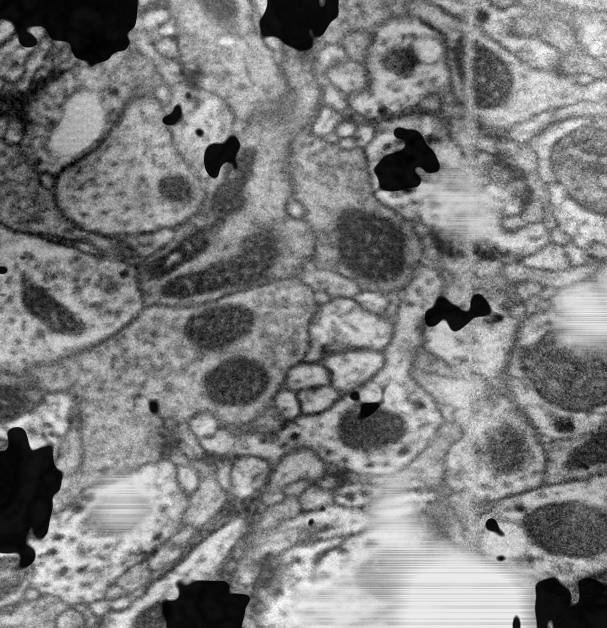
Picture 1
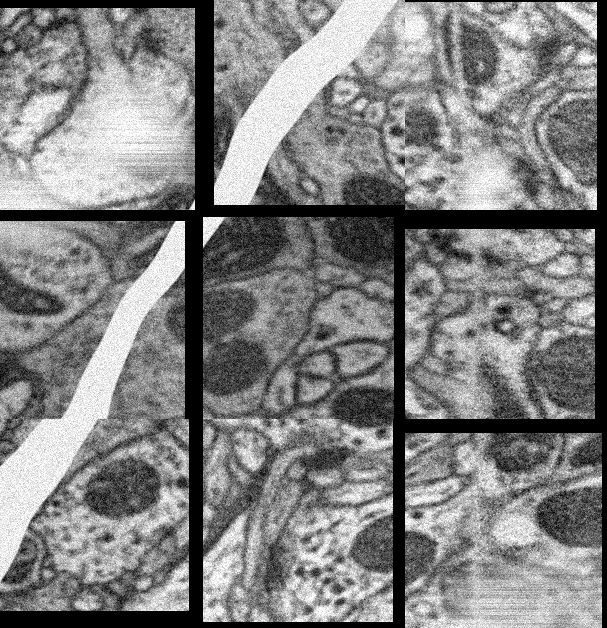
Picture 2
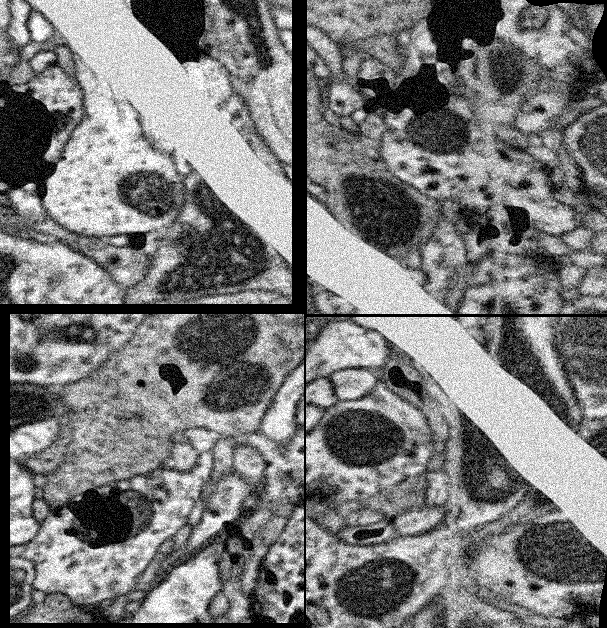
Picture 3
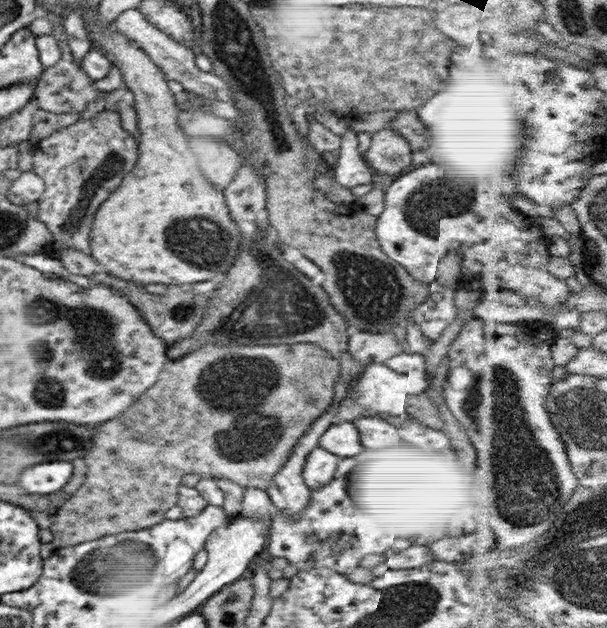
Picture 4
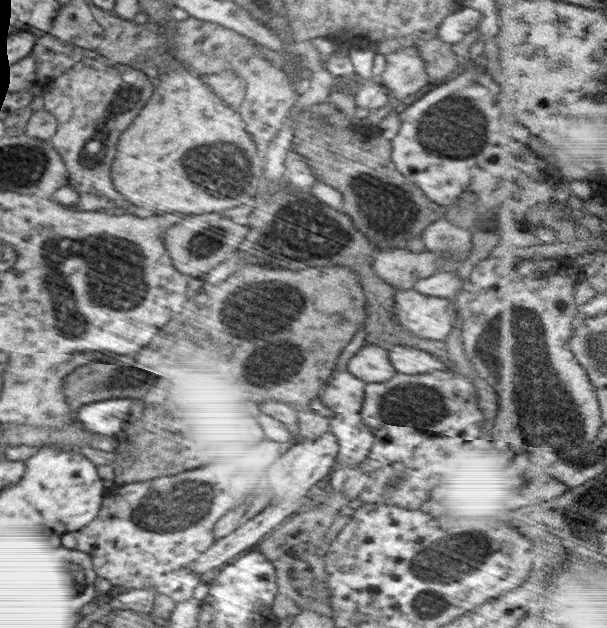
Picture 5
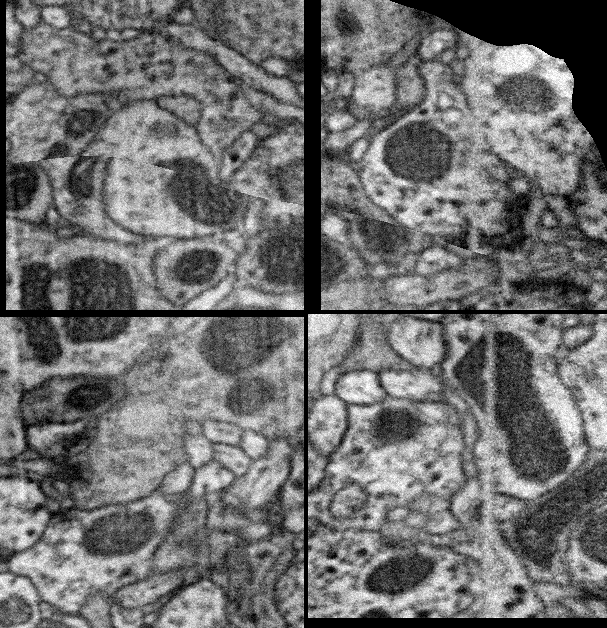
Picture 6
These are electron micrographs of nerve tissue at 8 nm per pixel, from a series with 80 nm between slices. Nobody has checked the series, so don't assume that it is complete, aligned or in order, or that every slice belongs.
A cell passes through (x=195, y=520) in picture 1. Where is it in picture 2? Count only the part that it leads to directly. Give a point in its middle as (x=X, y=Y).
(x=216, y=480)

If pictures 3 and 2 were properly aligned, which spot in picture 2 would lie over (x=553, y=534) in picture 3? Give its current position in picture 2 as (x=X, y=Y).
(x=584, y=500)

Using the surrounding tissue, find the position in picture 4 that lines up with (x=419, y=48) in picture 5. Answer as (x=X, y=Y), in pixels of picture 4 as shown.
(x=405, y=127)

